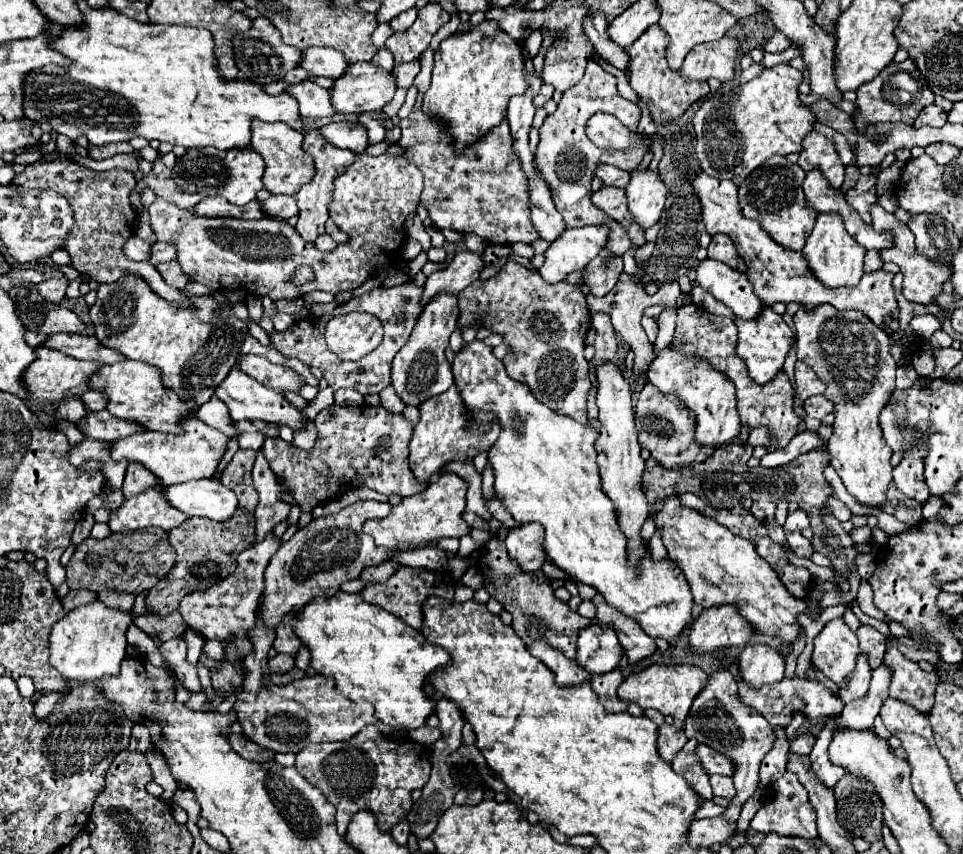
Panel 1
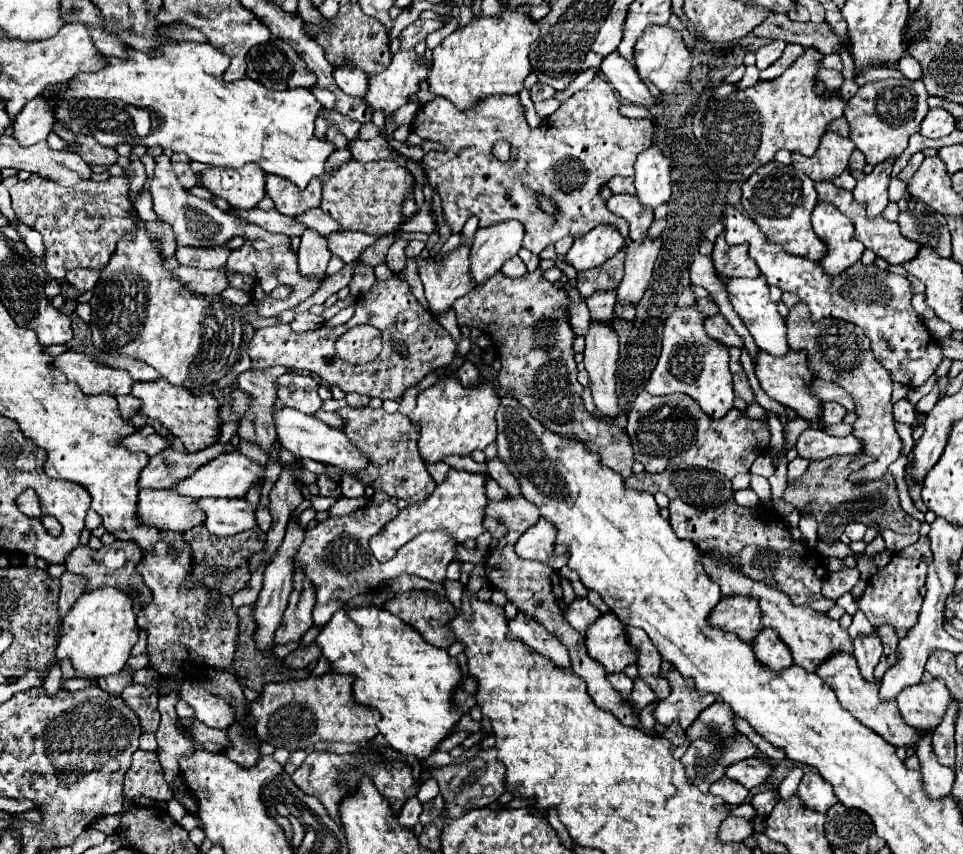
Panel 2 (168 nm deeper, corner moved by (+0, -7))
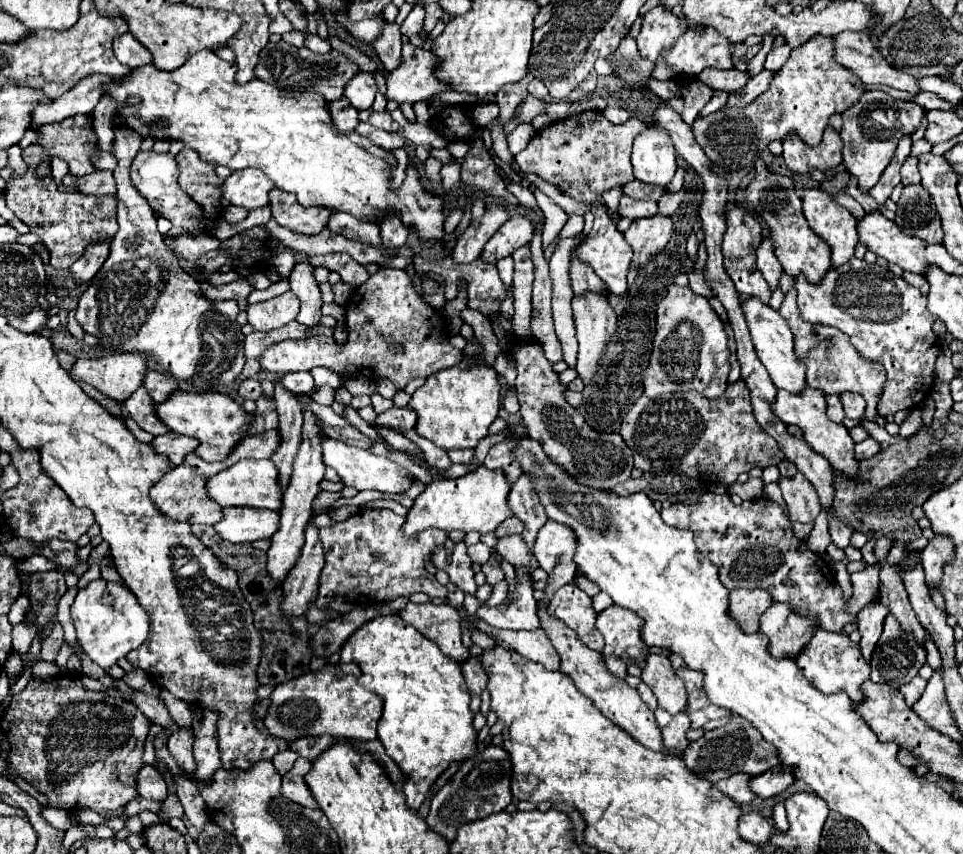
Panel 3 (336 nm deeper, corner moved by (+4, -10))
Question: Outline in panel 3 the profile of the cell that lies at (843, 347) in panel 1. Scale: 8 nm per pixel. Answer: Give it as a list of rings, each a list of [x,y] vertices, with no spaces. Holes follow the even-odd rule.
[[[792,289],[786,293],[786,299],[778,313],[786,319],[792,335],[794,335],[794,349],[800,363],[806,365],[806,381],[810,387],[820,391],[856,391],[866,399],[866,419],[874,421],[878,415],[878,399],[882,395],[882,387],[886,383],[886,371],[880,363],[864,359],[848,341],[848,335],[838,331],[836,327],[824,325],[810,325],[800,319],[796,307],[796,291]]]

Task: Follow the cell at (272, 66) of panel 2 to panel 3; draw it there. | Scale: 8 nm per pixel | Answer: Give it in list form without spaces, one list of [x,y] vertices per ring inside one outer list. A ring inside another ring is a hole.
[[[284,41],[268,43],[262,49],[258,65],[254,67],[254,77],[266,83],[274,83],[276,87],[282,87],[286,91],[314,91],[322,95],[326,101],[340,99],[346,81],[350,81],[356,73],[358,73],[358,65],[352,63],[344,53],[332,51],[328,55],[318,55],[308,51],[306,47],[298,49]]]

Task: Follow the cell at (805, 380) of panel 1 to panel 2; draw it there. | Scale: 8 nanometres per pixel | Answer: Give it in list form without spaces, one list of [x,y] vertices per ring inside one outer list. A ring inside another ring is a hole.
[[[816,378],[814,384],[812,384],[812,390],[814,390],[814,394],[816,394],[822,402],[834,400],[834,402],[840,402],[842,406],[846,406],[848,412],[854,412],[854,400],[852,400],[852,396],[850,396],[844,388],[838,388],[834,382],[826,382],[826,380]]]

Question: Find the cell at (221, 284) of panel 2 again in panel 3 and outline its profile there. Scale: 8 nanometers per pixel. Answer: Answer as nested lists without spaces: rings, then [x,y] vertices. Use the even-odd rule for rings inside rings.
[[[240,279],[240,281],[234,281],[234,283],[228,283],[228,285],[210,285],[208,281],[200,281],[200,287],[202,287],[202,293],[208,295],[208,299],[234,299],[238,301],[240,309],[246,309],[246,297],[248,293],[252,291],[250,283],[246,279]]]

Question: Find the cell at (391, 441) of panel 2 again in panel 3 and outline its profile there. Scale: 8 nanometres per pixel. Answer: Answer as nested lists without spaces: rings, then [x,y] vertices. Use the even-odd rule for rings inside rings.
[[[392,407],[386,413],[376,417],[376,427],[386,427],[386,429],[394,429],[394,431],[408,431],[414,429],[416,425],[416,415],[410,407]]]

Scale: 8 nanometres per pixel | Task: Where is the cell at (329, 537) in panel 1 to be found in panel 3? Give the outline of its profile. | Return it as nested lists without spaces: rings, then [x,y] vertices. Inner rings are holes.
[[[390,509],[380,511],[358,511],[350,519],[336,523],[332,527],[322,527],[320,539],[324,545],[326,563],[320,573],[320,593],[316,607],[326,609],[334,597],[344,597],[350,593],[356,593],[360,603],[372,603],[372,601],[384,601],[394,599],[398,595],[412,595],[416,591],[426,593],[428,597],[446,597],[446,587],[436,581],[436,577],[426,571],[424,559],[426,555],[438,547],[444,545],[448,539],[446,531],[438,529],[426,529],[420,535],[406,537],[402,535],[402,523],[404,517],[396,515]],[[372,553],[382,553],[380,559],[374,559]]]

